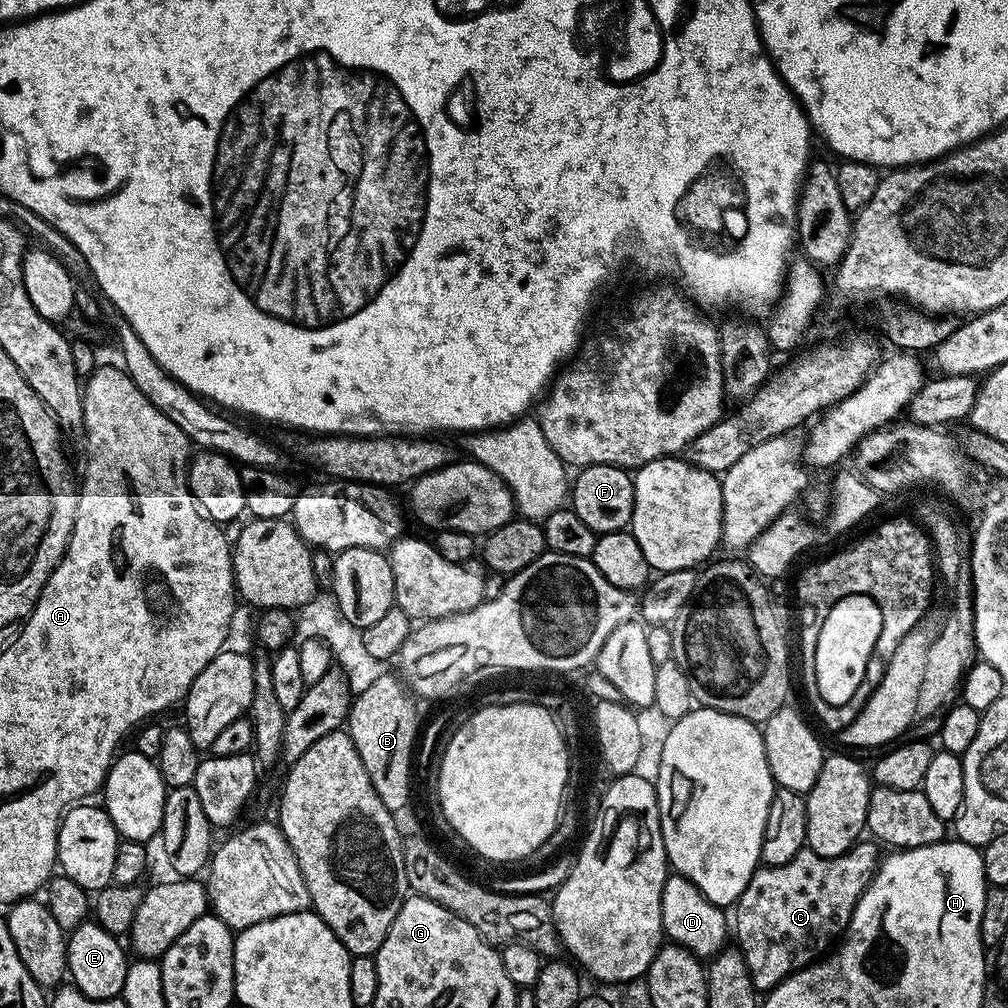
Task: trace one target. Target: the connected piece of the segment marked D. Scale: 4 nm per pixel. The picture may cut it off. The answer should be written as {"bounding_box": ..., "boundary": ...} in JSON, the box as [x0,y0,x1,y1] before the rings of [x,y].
{"bounding_box":[662,874,730,958],"boundary":[[[670,874],[666,878],[662,886],[662,926],[665,937],[671,943],[701,958],[717,956],[730,940],[730,920],[729,917],[728,920],[724,917],[724,912],[725,909],[721,905],[711,904],[702,894],[702,890],[698,890],[698,886],[694,886],[694,882],[690,882],[685,876]]]}

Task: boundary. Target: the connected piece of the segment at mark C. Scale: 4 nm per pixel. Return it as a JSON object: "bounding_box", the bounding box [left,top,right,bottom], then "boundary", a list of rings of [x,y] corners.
{"bounding_box":[734,842,882,994],"boundary":[[[857,842],[847,852],[837,856],[820,856],[814,851],[805,850],[785,864],[757,867],[746,890],[742,890],[734,905],[734,944],[744,955],[757,993],[767,994],[790,974],[802,970],[807,964],[815,964],[843,937],[858,898],[862,898],[882,859],[881,853],[876,853],[875,843],[864,843]]]}

